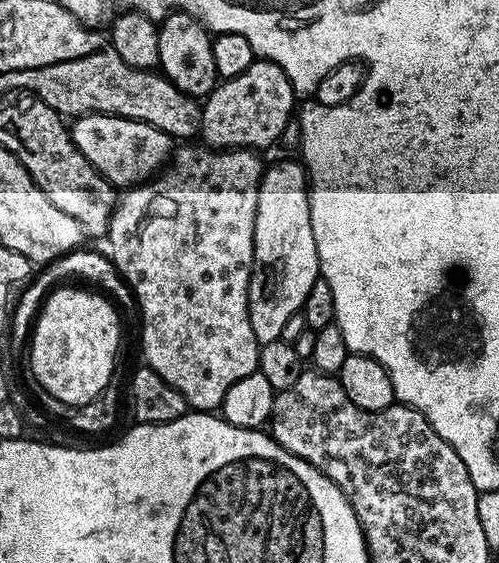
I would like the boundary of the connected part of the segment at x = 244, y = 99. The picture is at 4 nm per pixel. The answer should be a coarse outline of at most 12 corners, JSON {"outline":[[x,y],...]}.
{"outline":[[257,59],[203,98],[199,136],[214,149],[265,151],[298,101]]}

